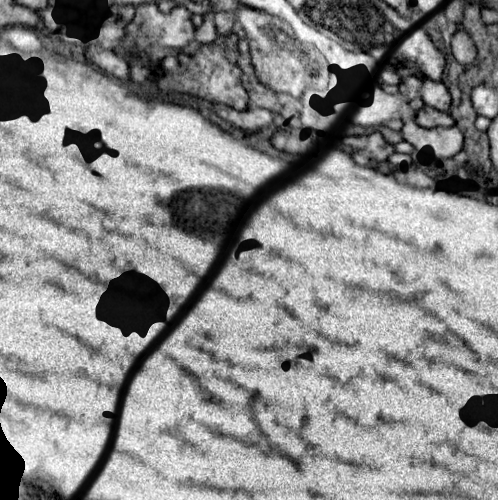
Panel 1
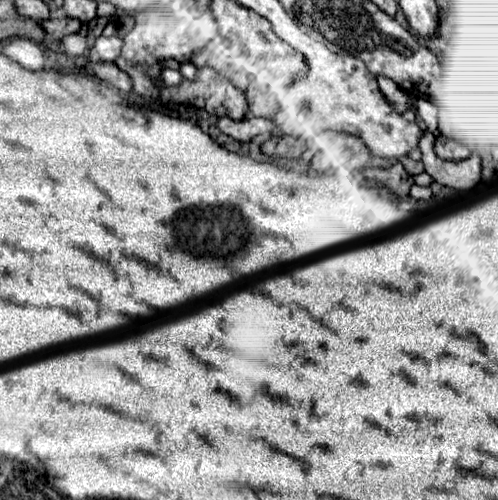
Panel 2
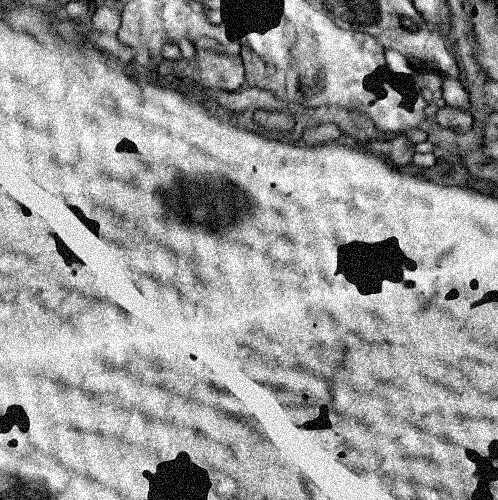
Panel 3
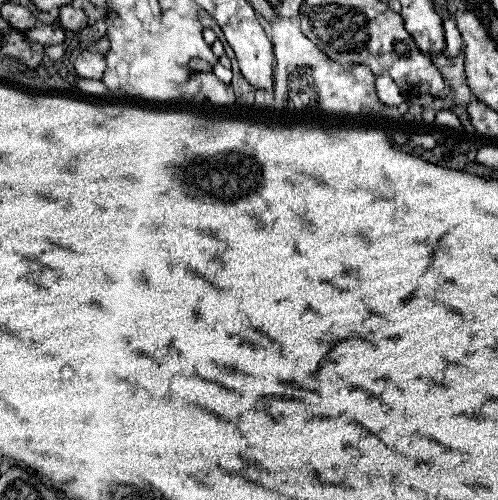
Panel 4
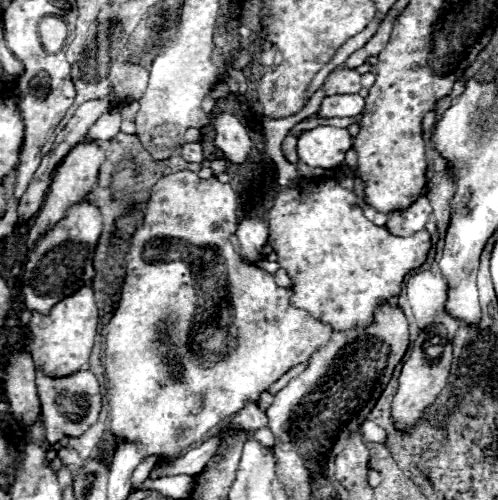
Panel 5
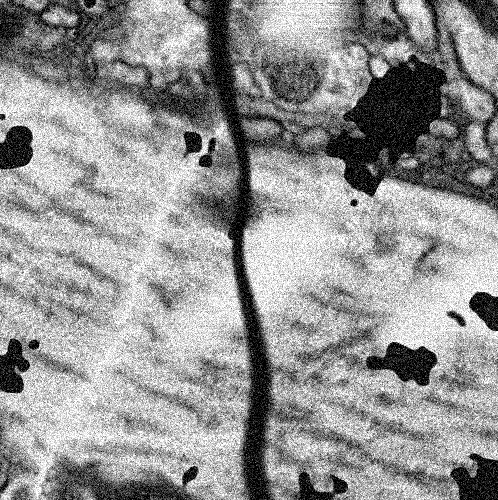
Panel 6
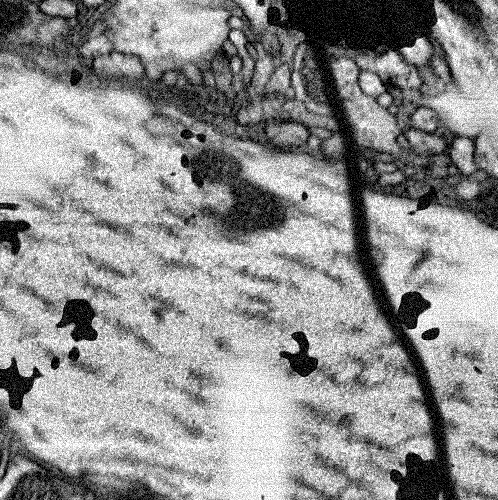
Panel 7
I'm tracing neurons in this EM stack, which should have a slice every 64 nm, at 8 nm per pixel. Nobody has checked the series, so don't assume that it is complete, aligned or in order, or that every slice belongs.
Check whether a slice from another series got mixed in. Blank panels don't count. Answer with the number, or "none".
5

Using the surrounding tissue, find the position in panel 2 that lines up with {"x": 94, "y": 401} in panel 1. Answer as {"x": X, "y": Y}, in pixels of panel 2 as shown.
{"x": 79, "y": 376}

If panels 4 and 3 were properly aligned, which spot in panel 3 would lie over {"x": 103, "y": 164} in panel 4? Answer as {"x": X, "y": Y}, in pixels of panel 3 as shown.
{"x": 103, "y": 166}

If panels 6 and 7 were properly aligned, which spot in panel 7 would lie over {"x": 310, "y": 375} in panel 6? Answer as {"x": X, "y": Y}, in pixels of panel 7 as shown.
{"x": 350, "y": 377}

